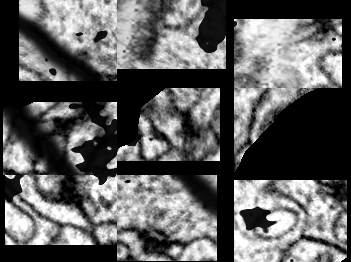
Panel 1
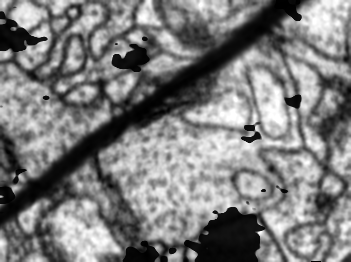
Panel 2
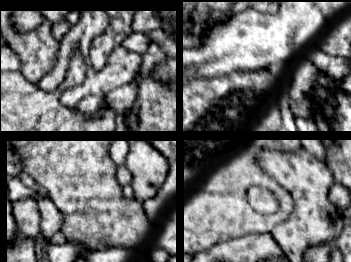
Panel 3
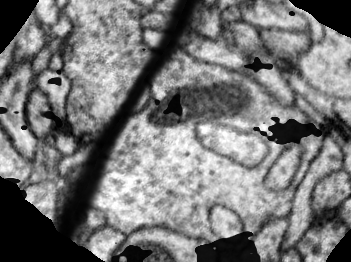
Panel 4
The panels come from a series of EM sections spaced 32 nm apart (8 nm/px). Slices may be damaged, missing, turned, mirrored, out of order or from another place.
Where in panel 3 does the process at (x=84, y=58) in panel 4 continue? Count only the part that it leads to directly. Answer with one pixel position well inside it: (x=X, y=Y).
(x=63, y=150)

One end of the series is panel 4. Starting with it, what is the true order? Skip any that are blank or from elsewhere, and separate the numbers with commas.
4, 1, 2, 3

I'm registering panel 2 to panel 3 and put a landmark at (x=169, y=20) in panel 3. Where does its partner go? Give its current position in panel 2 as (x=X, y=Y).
(x=174, y=19)

